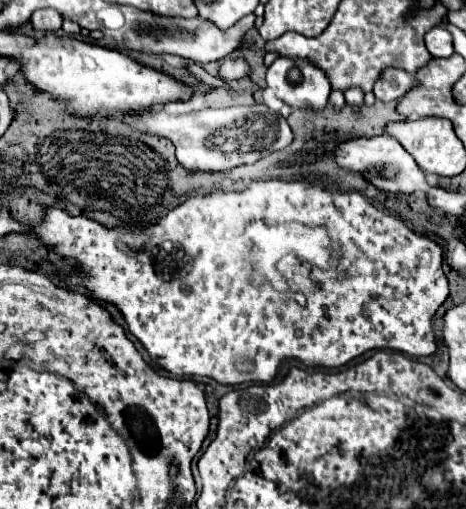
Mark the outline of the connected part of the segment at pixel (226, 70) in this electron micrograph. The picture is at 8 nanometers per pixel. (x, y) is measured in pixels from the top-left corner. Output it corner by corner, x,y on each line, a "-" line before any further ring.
225,58
225,62
219,66
219,78
223,80
235,80
235,78
241,78
249,72
249,66
245,64
245,60
229,60

